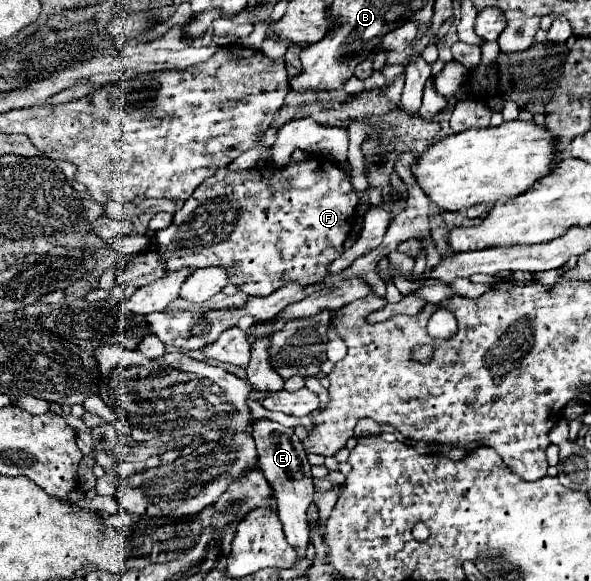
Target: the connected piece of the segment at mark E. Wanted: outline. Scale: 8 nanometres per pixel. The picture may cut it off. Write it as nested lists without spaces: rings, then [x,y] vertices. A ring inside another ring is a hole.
[[[269,419],[253,421],[253,439],[257,443],[261,471],[277,499],[277,515],[283,523],[285,537],[289,539],[289,543],[293,543],[293,547],[297,547],[297,551],[301,551],[301,559],[303,559],[307,543],[309,543],[309,527],[305,521],[305,511],[307,511],[309,503],[313,501],[313,493],[315,493],[307,453],[303,451],[303,445],[301,445],[299,437],[293,433],[293,429],[283,427]]]

